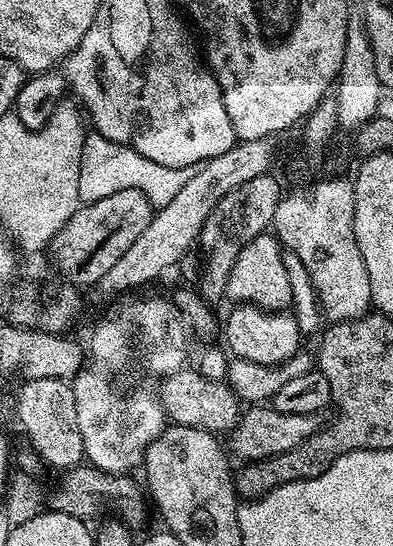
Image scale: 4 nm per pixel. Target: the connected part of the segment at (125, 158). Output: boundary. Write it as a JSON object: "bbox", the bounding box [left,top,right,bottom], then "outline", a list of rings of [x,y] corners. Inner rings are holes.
{"bbox":[79,131,195,207],"outline":[[[93,131],[85,138],[85,146],[81,152],[79,167],[79,195],[85,203],[96,203],[102,199],[112,198],[115,191],[138,189],[154,207],[162,207],[171,202],[179,189],[183,187],[195,172],[194,166],[188,165],[182,169],[163,167],[163,163],[151,163],[139,151],[130,145],[120,145],[111,142],[103,134]]]}

